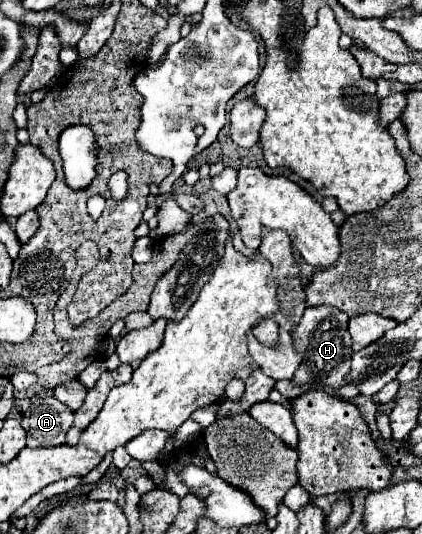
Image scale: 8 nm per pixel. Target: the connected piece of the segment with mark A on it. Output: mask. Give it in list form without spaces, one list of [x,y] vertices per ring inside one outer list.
[[[35,397],[31,399],[31,407],[23,413],[21,425],[27,433],[27,447],[63,445],[73,425],[73,411],[55,397]]]

